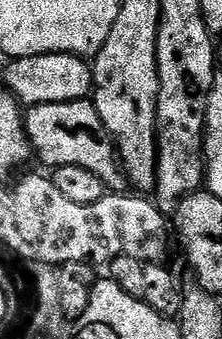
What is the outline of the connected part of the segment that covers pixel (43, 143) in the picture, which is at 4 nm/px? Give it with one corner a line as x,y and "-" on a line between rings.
93,100
48,103
27,108
24,113
24,124
36,157
47,161
50,167
59,165
84,167
107,183
113,183
120,177
116,146
98,118

